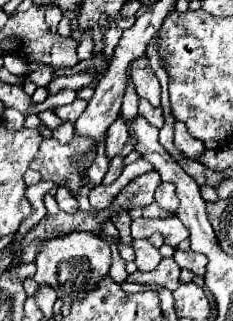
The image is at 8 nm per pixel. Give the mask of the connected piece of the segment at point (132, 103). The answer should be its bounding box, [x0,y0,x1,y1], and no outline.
[121,78,139,120]

